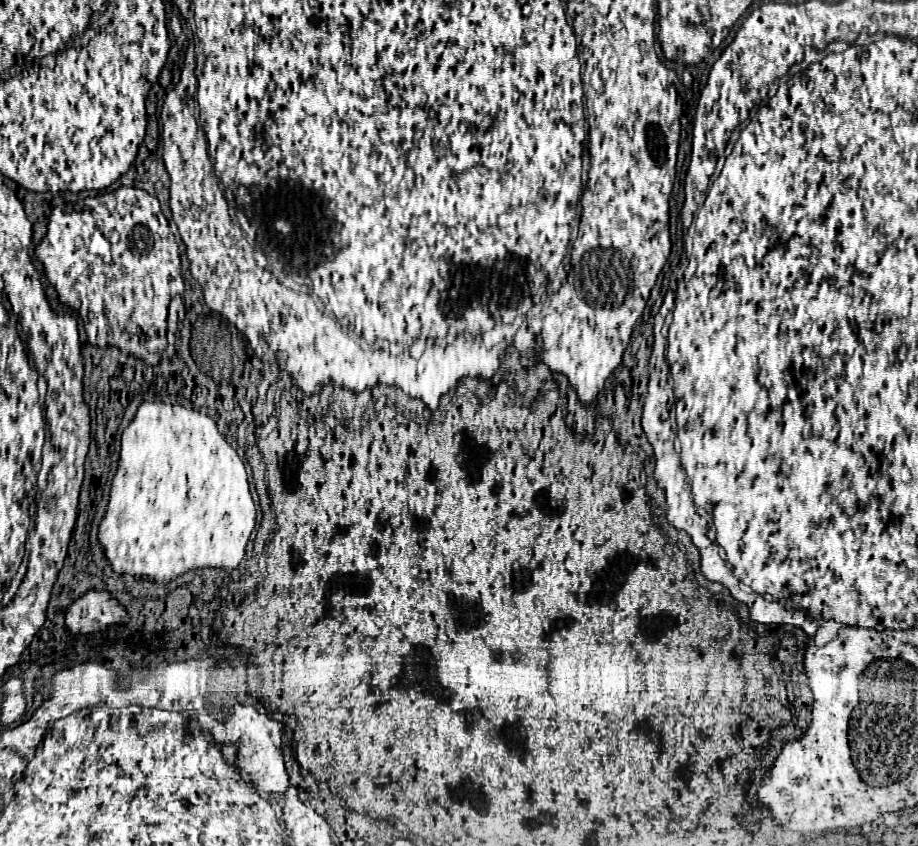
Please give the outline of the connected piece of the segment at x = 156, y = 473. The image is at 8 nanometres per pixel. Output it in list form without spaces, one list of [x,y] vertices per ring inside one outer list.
[[[142,402],[122,434],[118,468],[98,528],[98,540],[112,570],[156,584],[170,584],[178,576],[198,568],[234,570],[244,560],[254,526],[256,504],[250,494],[244,462],[220,434],[216,422],[208,414],[180,404]]]

